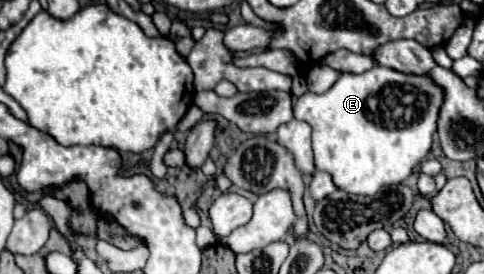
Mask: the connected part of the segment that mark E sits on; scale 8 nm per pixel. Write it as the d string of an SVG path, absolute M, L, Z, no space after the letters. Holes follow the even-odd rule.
M373 65L361 75L343 73L327 93L303 93L293 105L293 115L313 127L319 171L327 171L333 183L347 193L375 195L381 187L403 183L413 167L429 155L441 105L443 89L431 77ZM401 105L407 107L407 121L393 121L391 115Z

